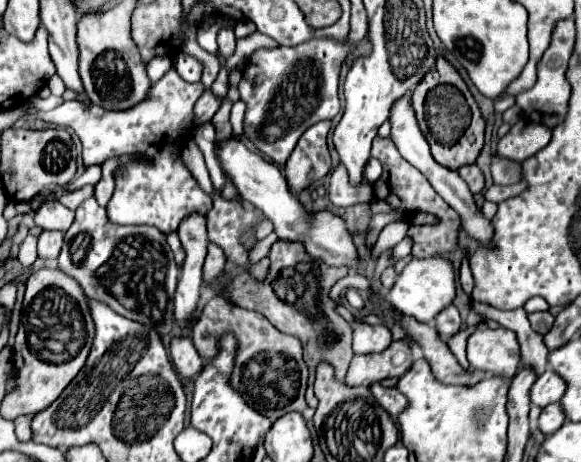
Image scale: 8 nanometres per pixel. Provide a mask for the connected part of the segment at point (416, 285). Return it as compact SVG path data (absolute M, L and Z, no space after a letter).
M428 257L428 259L412 259L404 271L398 275L396 285L386 295L386 301L402 311L404 315L412 315L418 321L430 323L444 307L448 307L456 297L456 269L452 261L446 257Z

